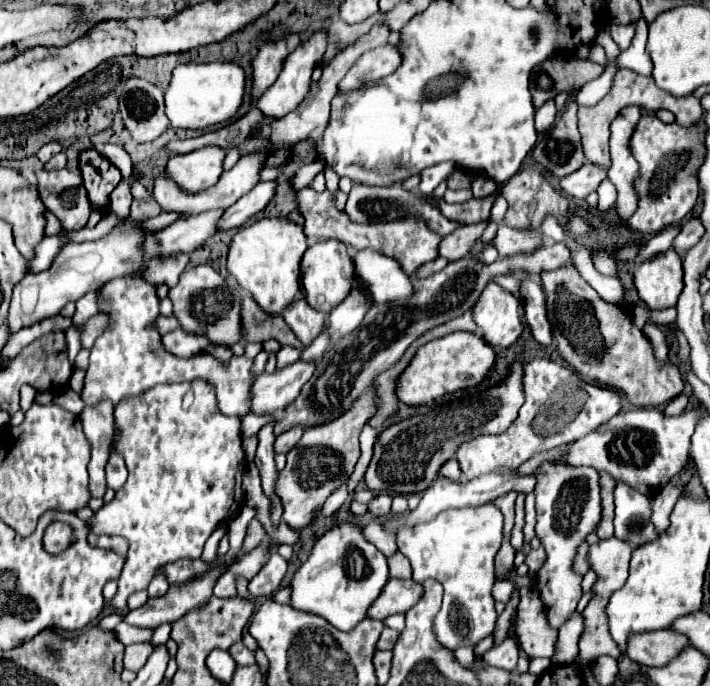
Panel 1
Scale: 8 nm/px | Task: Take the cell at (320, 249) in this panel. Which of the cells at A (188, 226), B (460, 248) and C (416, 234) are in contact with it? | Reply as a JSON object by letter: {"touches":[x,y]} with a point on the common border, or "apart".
{"A":"apart","B":"apart","C":{"touches":[337,240]}}

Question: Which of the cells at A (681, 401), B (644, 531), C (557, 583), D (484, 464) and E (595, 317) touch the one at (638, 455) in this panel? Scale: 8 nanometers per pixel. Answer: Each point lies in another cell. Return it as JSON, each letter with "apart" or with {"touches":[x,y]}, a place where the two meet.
{"A":{"touches":[671,416]},"B":{"touches":[634,490]},"C":{"touches":[576,466]},"D":{"touches":[597,427]},"E":{"touches":[646,406]}}

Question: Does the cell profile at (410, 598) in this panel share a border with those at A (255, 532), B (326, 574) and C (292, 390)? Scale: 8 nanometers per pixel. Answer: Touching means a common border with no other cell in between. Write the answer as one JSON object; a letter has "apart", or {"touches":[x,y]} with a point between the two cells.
{"A":"apart","B":{"touches":[376,596]},"C":"apart"}

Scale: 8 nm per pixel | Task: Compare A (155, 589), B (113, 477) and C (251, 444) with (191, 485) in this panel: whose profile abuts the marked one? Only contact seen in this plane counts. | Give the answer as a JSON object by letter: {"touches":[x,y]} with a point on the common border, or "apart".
{"A":{"touches":[149,581]},"B":{"touches":[125,466]},"C":{"touches":[243,450]}}

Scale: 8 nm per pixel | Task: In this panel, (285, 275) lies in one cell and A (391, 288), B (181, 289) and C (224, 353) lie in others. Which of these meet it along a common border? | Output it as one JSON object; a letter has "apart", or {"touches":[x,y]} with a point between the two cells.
{"A":"apart","B":{"touches":[237,282]},"C":"apart"}

